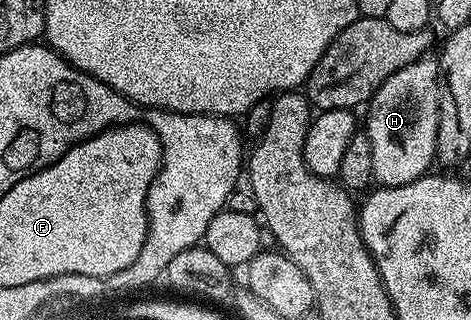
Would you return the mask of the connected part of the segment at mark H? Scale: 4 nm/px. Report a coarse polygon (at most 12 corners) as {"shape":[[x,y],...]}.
{"shape":[[438,61],[396,70],[368,101],[374,180],[411,184],[436,160]]}

